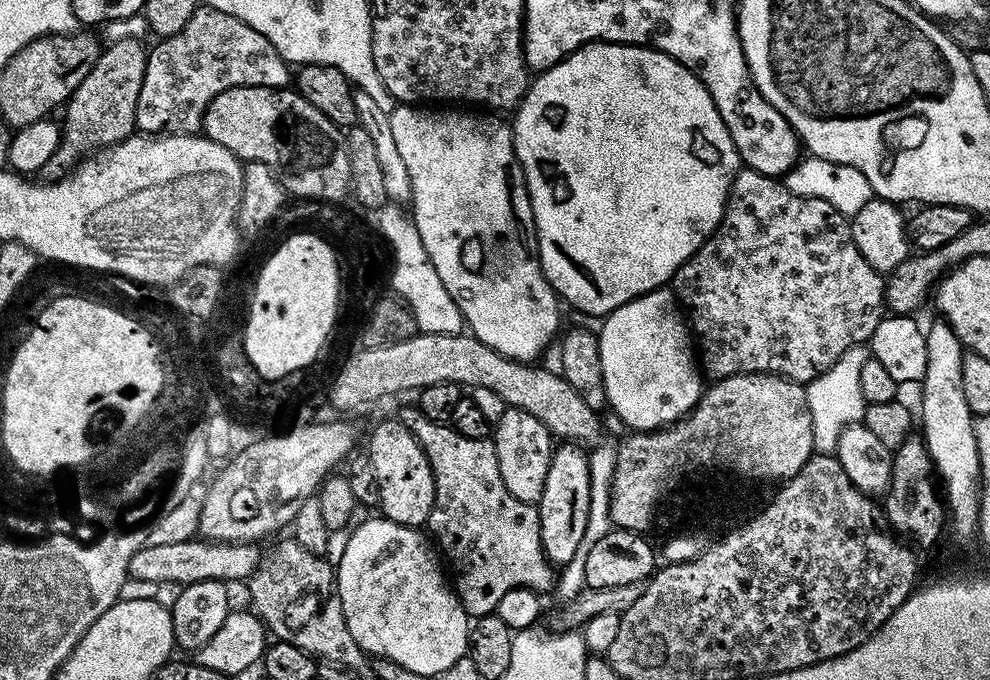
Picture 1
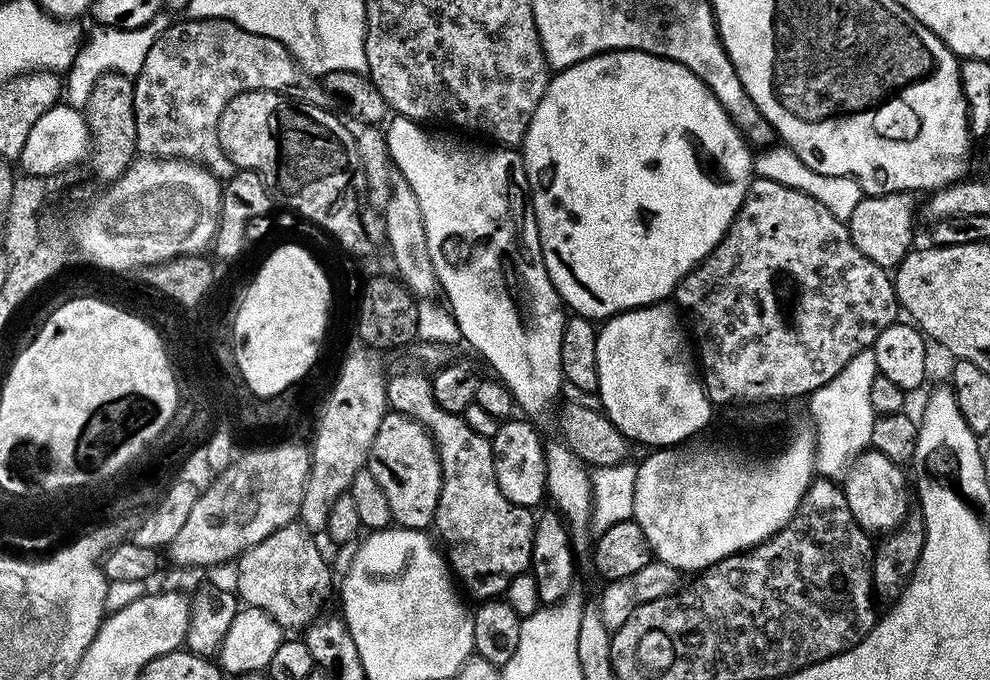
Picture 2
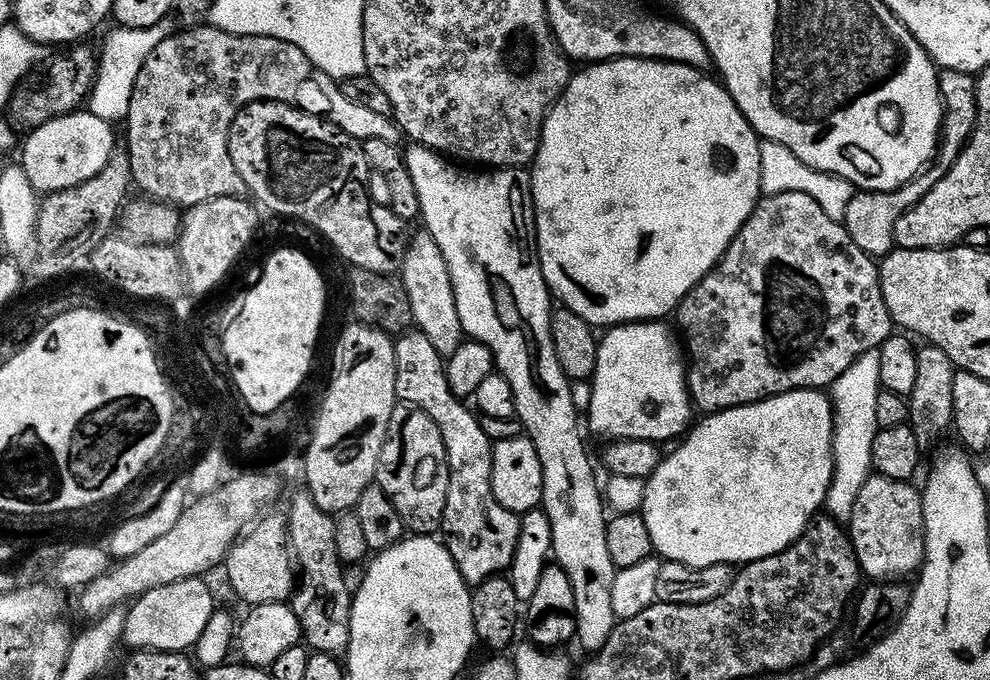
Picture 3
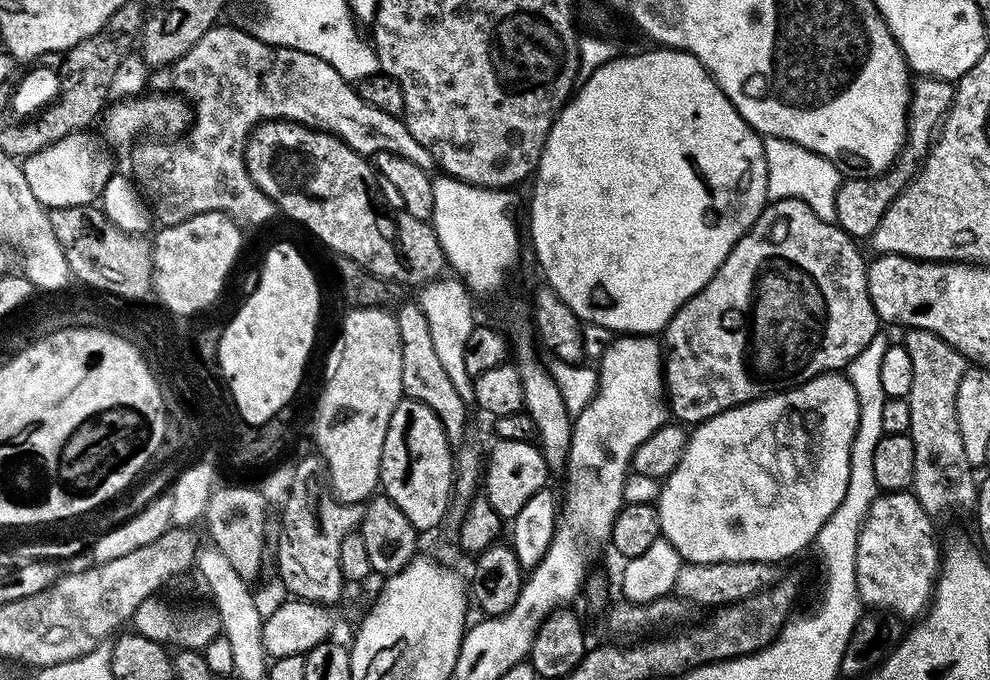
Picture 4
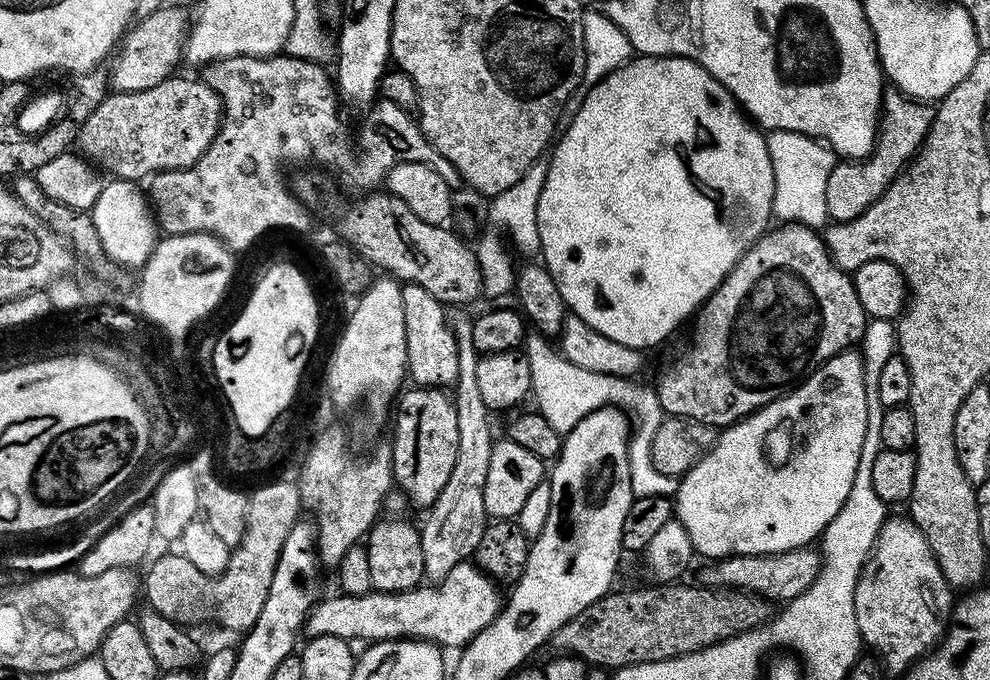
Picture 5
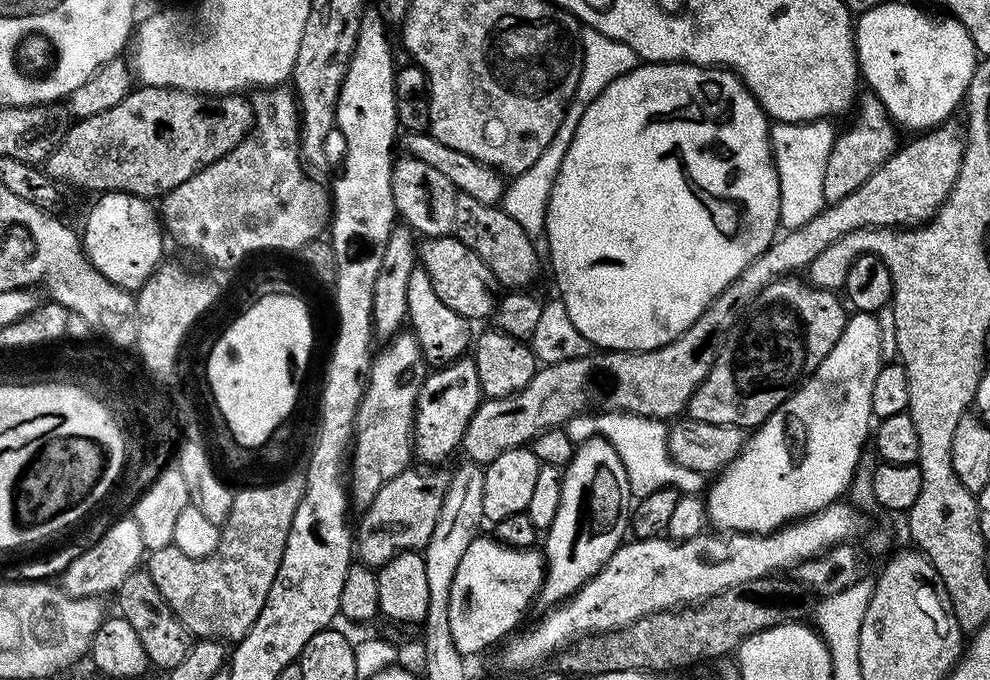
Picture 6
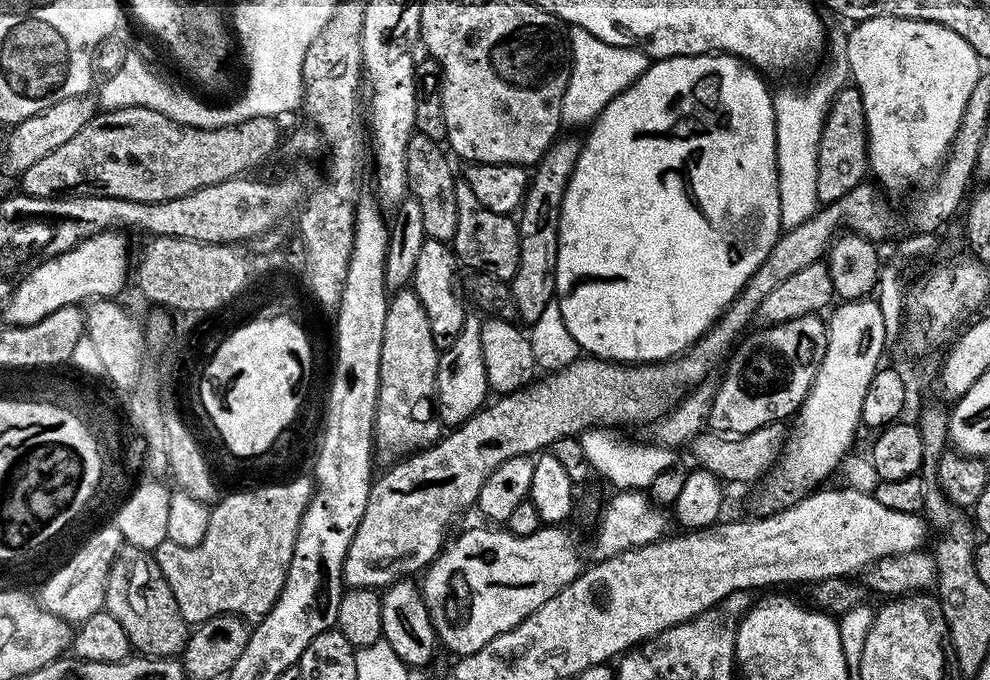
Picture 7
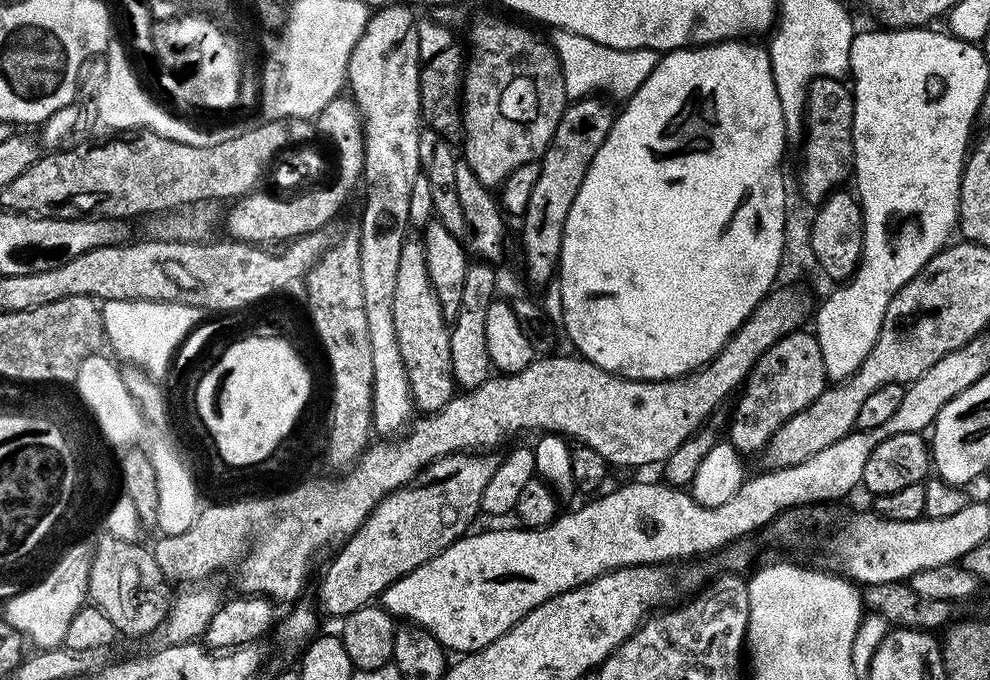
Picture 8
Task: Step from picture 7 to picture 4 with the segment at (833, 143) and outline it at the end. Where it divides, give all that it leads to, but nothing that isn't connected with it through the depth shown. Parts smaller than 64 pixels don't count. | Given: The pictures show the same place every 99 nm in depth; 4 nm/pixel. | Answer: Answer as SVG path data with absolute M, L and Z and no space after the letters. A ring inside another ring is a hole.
M920 76L911 85L908 101L908 134L906 143L896 156L896 161L878 176L848 178L841 183L836 195L836 223L843 232L853 238L871 237L872 231L882 222L882 214L898 198L898 194L920 171L921 164L928 157L928 149L940 127L944 123L944 115L952 105L954 84L951 80L940 80L936 76Z

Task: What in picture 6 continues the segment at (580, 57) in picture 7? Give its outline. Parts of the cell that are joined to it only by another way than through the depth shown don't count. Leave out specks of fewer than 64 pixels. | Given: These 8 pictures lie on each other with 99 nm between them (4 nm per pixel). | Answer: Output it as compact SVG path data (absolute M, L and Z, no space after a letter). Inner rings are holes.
M585 27L581 31L580 45L584 51L582 74L578 78L578 86L574 90L572 99L568 101L568 107L564 110L564 117L558 126L558 134L554 134L554 138L550 138L550 146L546 146L546 150L542 150L538 162L534 162L534 166L511 177L504 189L502 201L504 212L510 214L510 218L514 218L514 222L518 222L518 226L522 226L522 230L526 230L526 234L533 242L539 241L544 236L548 199L554 190L554 182L562 170L562 158L566 158L566 150L570 150L574 130L578 130L578 122L582 118L586 106L590 106L590 102L594 102L594 98L598 98L598 94L602 94L602 90L606 90L606 86L610 86L610 82L614 82L614 78L622 78L622 74L634 70L638 63L637 54L634 50L630 50L630 46L626 46L614 38L606 38L606 34L590 27Z

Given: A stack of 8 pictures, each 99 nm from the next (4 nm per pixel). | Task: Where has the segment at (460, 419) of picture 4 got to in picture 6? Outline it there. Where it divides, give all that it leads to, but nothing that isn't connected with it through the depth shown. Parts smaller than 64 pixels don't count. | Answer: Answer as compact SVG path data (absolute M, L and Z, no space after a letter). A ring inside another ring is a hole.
M417 266L412 269L410 283L406 286L406 306L408 315L407 325L411 332L418 338L418 346L422 346L425 361L432 366L451 364L459 356L465 355L473 347L473 325L462 314L450 310L442 298L438 298L438 290L434 290L434 282L430 278L428 269Z

